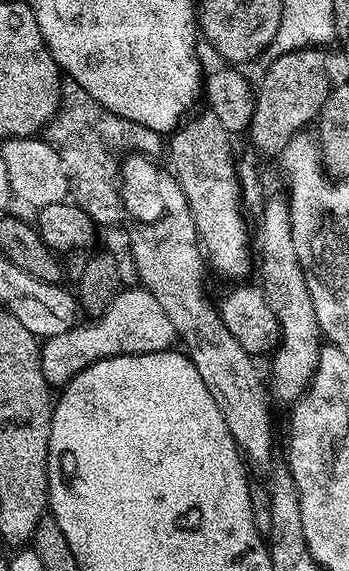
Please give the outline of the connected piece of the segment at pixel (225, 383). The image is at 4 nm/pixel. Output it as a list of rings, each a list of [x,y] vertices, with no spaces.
[[[129,153],[121,162],[118,175],[127,197],[129,194],[132,198],[160,198],[164,205],[164,215],[157,222],[144,222],[134,227],[128,238],[132,258],[136,261],[136,274],[140,277],[139,285],[162,304],[166,316],[174,324],[183,353],[187,354],[194,368],[198,368],[202,384],[210,388],[210,396],[214,396],[214,404],[218,404],[218,412],[222,412],[222,420],[226,420],[226,428],[230,428],[230,436],[234,436],[236,447],[247,465],[264,466],[272,458],[269,387],[265,379],[264,382],[260,379],[260,370],[252,363],[255,362],[253,355],[248,354],[246,348],[230,336],[230,328],[222,324],[217,303],[204,295],[206,262],[190,204],[175,177],[167,169],[159,170],[152,162],[155,161],[149,155]]]

